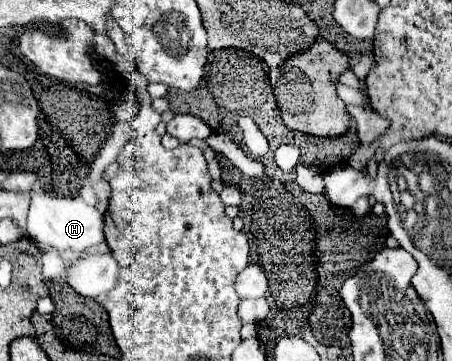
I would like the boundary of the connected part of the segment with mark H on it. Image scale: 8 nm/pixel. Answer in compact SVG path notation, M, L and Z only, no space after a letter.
M32 192L32 204L28 212L28 234L40 244L52 246L56 252L84 252L104 242L104 216L88 206L82 198L52 198L44 192Z

